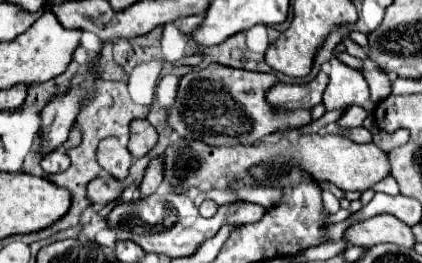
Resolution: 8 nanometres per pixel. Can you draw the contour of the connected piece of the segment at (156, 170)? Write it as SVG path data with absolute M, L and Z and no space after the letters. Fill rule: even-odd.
M155 156L147 170L145 170L145 176L143 176L143 182L141 182L141 188L139 188L139 196L145 198L149 194L153 194L157 190L157 186L161 184L163 180L163 174L165 174L165 162L163 162L163 156Z

